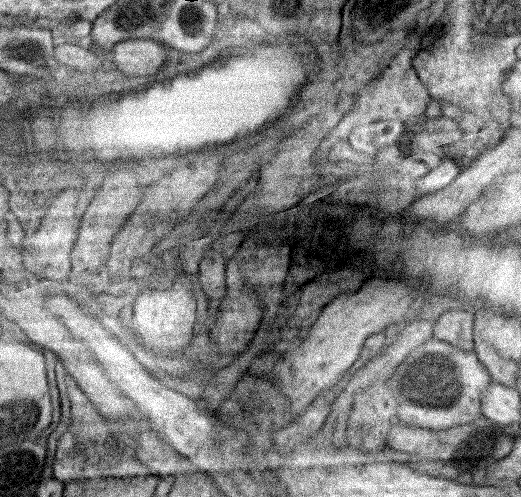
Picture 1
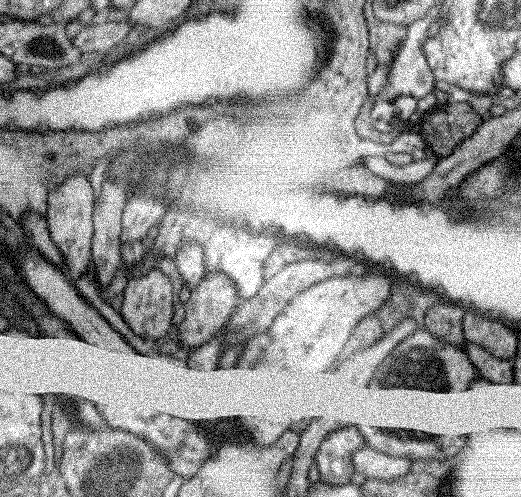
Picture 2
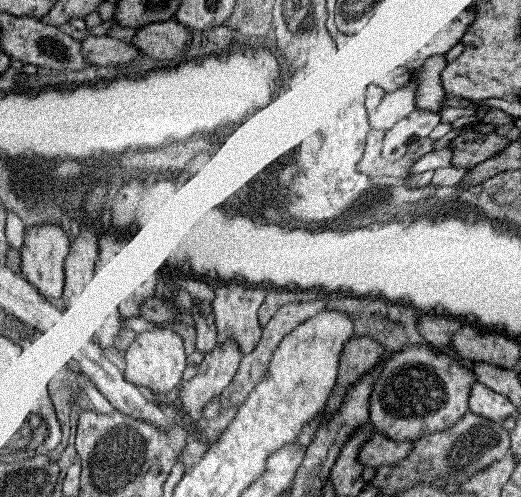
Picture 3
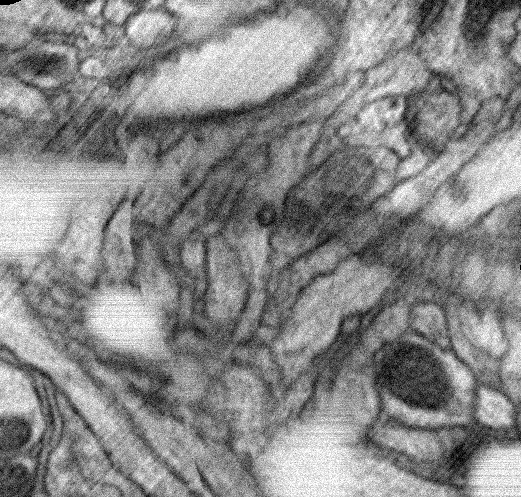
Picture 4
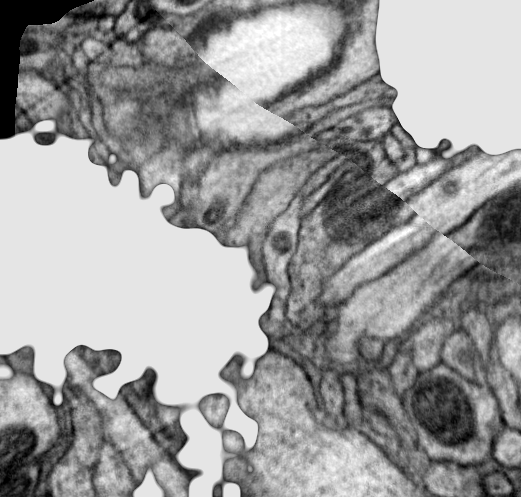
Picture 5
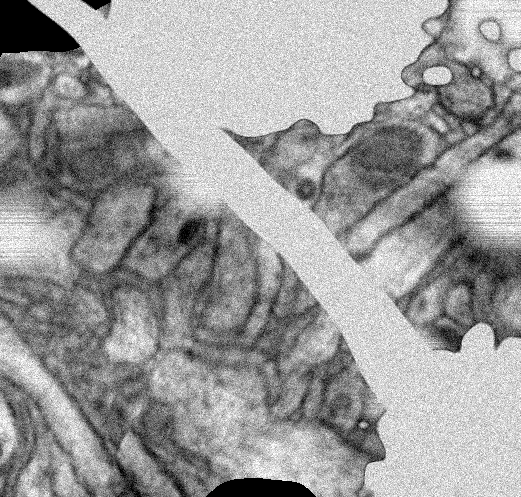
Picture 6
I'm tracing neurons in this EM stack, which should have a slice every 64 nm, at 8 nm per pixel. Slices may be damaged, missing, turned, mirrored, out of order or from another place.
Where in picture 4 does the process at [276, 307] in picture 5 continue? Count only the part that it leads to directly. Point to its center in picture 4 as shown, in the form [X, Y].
[251, 318]

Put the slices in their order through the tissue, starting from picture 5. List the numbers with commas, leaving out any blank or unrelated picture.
5, 6, 4, 1, 2, 3

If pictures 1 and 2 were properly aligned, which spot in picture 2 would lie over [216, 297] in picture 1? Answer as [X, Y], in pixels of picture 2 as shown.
[191, 275]

